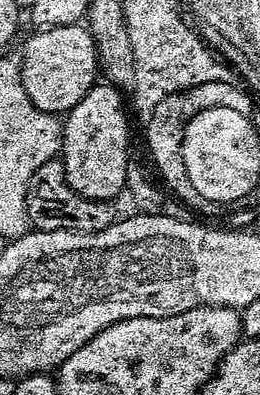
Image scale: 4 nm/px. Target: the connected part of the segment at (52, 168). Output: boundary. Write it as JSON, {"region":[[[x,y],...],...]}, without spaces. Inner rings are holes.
{"region":[[[49,157],[27,183],[27,222],[36,231],[104,231],[113,221],[106,202],[87,199],[67,183],[63,160]]]}

